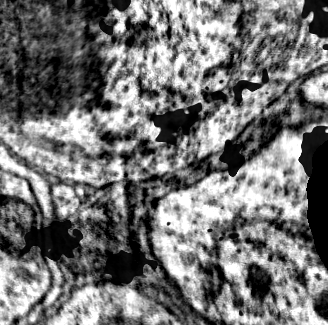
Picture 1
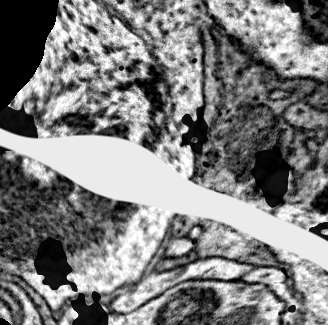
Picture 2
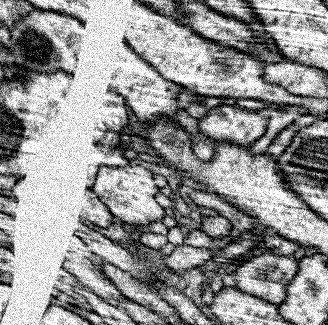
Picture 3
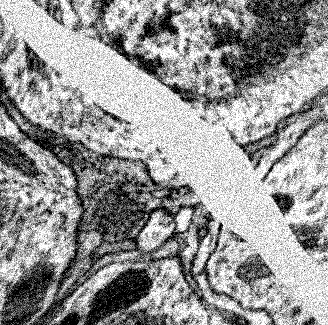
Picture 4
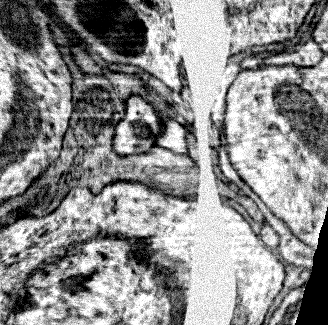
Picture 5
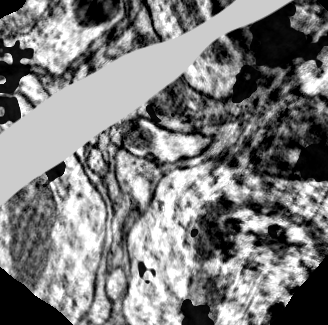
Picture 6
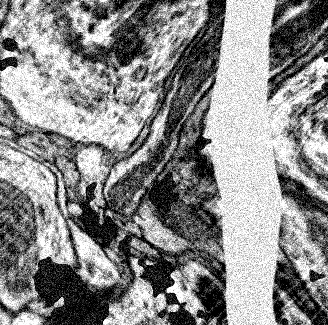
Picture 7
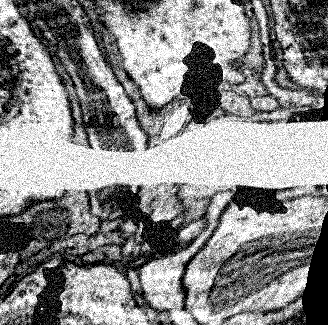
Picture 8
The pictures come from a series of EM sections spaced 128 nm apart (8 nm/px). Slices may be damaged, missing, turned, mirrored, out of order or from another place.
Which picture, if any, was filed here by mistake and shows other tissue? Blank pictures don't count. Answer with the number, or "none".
3

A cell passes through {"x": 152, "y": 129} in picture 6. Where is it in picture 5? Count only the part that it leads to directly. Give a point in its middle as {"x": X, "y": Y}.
{"x": 130, "y": 135}

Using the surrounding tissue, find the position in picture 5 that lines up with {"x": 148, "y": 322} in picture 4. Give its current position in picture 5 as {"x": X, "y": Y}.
{"x": 162, "y": 2}

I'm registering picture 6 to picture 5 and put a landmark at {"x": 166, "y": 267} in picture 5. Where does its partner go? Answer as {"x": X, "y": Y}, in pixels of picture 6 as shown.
{"x": 183, "y": 268}

